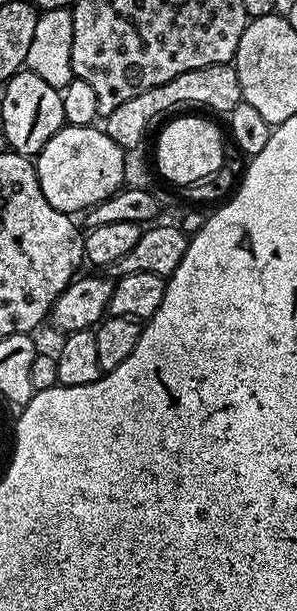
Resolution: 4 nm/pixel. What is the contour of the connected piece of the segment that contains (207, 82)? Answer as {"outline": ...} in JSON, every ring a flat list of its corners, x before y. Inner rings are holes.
{"outline":[[231,63,221,65,209,65,205,69,189,69,189,73,181,73,181,77,173,77,173,81,165,81,165,85,157,85,153,89,145,89,145,93,137,93,137,97,129,97,129,101,121,101,113,113,109,113,102,120,102,130,106,131,117,145,124,149,139,147,151,122,158,115,166,116,176,109,183,109,186,103,192,103,192,108,206,109,208,112,220,111,226,113,234,109,238,103,243,102,241,93,241,81,237,81,237,73],[174,107,179,107,175,108],[203,107,208,107,203,108],[166,111,171,111,167,112]]}

